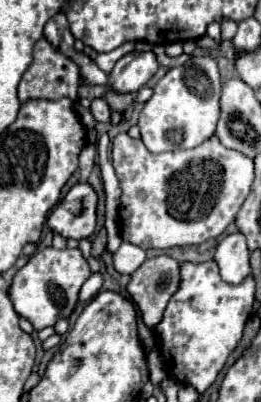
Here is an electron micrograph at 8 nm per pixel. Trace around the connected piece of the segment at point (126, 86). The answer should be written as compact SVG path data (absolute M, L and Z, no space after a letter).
M153 52L125 54L111 70L107 86L117 94L137 92L141 86L147 84L147 80L157 72L157 68L159 62Z

